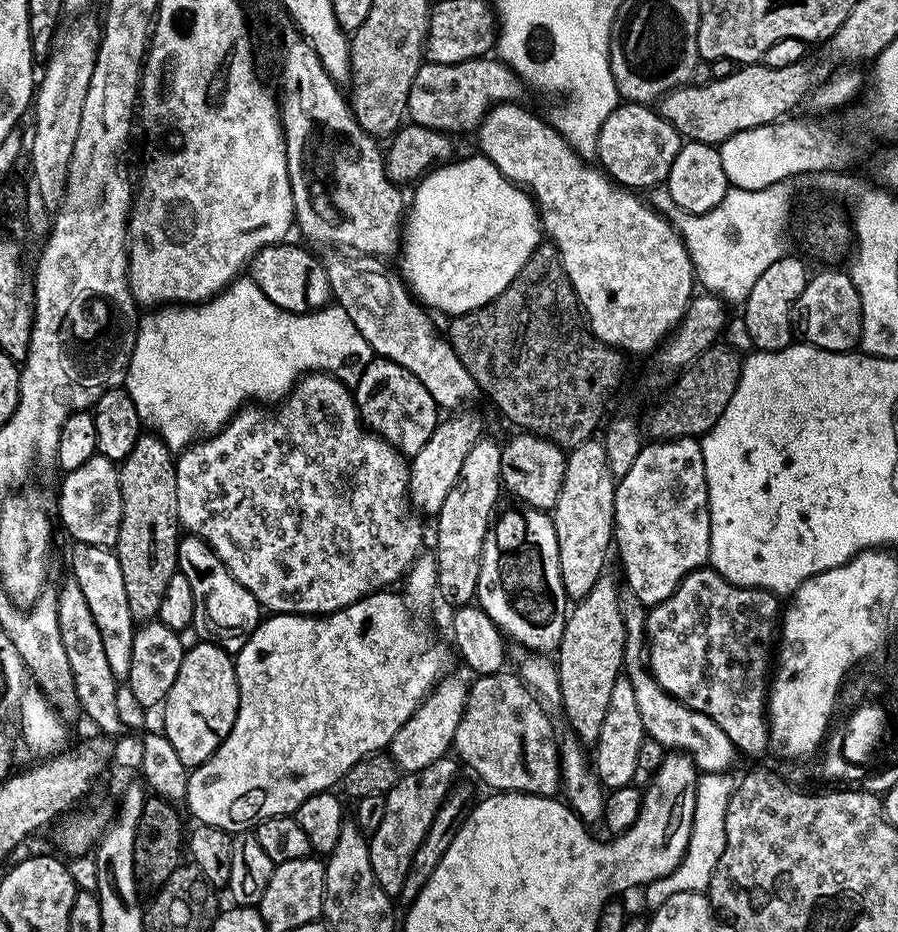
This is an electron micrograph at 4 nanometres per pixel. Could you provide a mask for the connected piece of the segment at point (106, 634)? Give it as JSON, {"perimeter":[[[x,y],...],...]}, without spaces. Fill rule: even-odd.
{"perimeter":[[[76,544],[73,549],[71,577],[77,580],[86,596],[86,603],[102,636],[103,649],[106,650],[111,670],[117,678],[126,678],[130,674],[130,650],[134,650],[134,634],[138,625],[126,602],[122,566],[118,566],[118,558],[112,548]]]}

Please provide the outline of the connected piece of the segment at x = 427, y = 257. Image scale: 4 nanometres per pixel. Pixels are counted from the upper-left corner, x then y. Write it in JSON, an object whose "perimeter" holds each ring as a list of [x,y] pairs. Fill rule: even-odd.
{"perimeter":[[[483,154],[475,155],[465,160],[456,158],[431,169],[415,185],[416,193],[410,196],[410,207],[402,225],[399,275],[425,309],[445,312],[448,318],[465,316],[496,300],[518,278],[518,270],[526,266],[532,251],[542,243],[540,214],[531,195],[503,176],[498,166]]]}

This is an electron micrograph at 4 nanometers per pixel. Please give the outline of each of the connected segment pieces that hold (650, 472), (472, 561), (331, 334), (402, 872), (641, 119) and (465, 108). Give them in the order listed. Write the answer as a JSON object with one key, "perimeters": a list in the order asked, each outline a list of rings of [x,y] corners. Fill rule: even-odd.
{"perimeters":[[[[684,436],[680,440],[656,440],[643,445],[634,458],[634,466],[619,477],[614,498],[614,548],[620,551],[624,563],[627,587],[645,606],[670,598],[674,590],[692,572],[709,563],[710,510],[708,509],[708,483],[704,469],[704,455],[699,439]]],[[[482,438],[472,447],[470,454],[466,454],[466,462],[462,462],[462,471],[458,473],[458,482],[454,482],[454,490],[446,494],[446,502],[442,502],[442,510],[434,518],[438,596],[441,601],[452,604],[451,606],[471,605],[476,599],[482,550],[494,523],[496,503],[502,497],[500,449],[499,443],[495,444],[488,438]]],[[[237,278],[223,292],[213,296],[210,300],[205,300],[201,305],[160,306],[149,311],[141,319],[140,329],[136,332],[134,354],[130,358],[130,366],[128,367],[126,391],[130,394],[130,398],[134,398],[134,406],[138,410],[141,421],[147,427],[149,424],[152,427],[149,429],[155,435],[161,436],[169,448],[183,450],[197,438],[219,432],[249,402],[279,402],[285,399],[295,388],[296,382],[301,376],[307,376],[314,372],[327,372],[329,376],[337,376],[345,384],[355,386],[360,380],[360,375],[364,373],[364,367],[373,358],[372,347],[368,345],[366,338],[362,338],[362,334],[358,334],[358,326],[354,326],[354,322],[350,322],[350,314],[346,314],[346,310],[342,310],[339,306],[325,306],[317,308],[315,312],[287,312],[274,306],[274,302],[270,302],[270,298],[266,298],[266,294],[262,294],[262,290],[251,278]]],[[[446,755],[438,758],[438,762],[430,762],[430,766],[422,770],[405,772],[401,775],[399,782],[384,797],[386,814],[382,818],[382,826],[378,826],[378,830],[370,834],[368,845],[370,846],[370,866],[374,866],[374,878],[378,878],[378,886],[382,886],[382,890],[386,890],[393,898],[399,897],[400,887],[406,878],[406,870],[414,858],[414,850],[418,850],[422,838],[426,838],[430,830],[430,822],[434,822],[434,814],[438,814],[442,802],[454,787],[454,781],[457,779],[455,778],[455,763],[457,764],[457,761],[451,755]]],[[[621,102],[616,105],[610,118],[602,122],[602,130],[598,130],[595,159],[620,187],[651,190],[667,181],[670,166],[674,166],[674,158],[678,158],[681,147],[680,132],[674,130],[674,126],[670,126],[670,122],[666,122],[655,107]]],[[[481,58],[457,64],[424,62],[418,74],[414,74],[414,82],[410,86],[406,116],[411,123],[421,124],[430,130],[449,134],[475,133],[492,105],[523,101],[524,92],[525,81],[499,58]]]]}

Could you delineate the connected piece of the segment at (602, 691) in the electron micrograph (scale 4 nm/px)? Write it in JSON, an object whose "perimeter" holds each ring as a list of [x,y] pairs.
{"perimeter":[[[605,574],[598,582],[594,582],[594,590],[590,590],[586,598],[575,601],[574,607],[569,611],[566,626],[562,630],[560,647],[554,656],[560,683],[559,707],[564,708],[564,716],[572,727],[571,735],[585,746],[595,746],[600,740],[602,721],[606,719],[606,710],[610,710],[610,693],[614,691],[614,682],[622,675],[624,668],[625,646],[626,630],[624,619],[620,617],[616,580],[611,574]]]}

